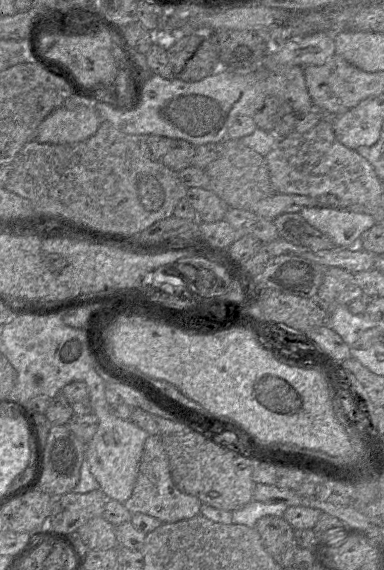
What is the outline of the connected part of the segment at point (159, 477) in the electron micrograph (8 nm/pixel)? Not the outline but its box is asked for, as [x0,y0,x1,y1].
[124,435,202,523]

